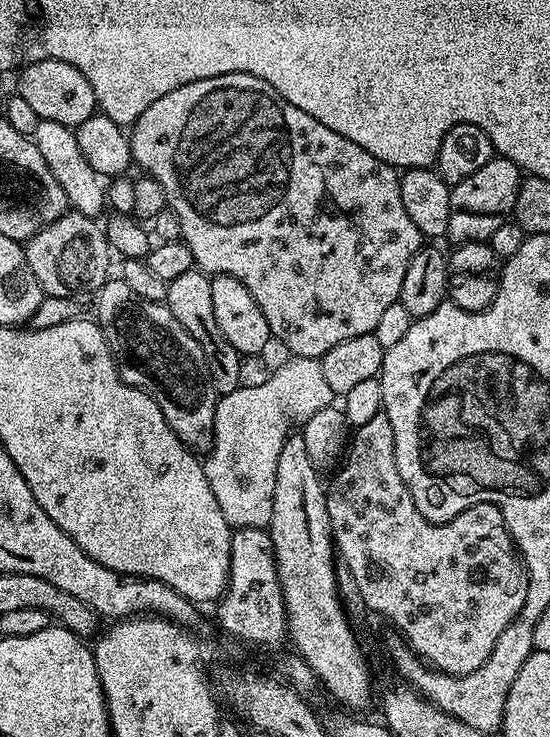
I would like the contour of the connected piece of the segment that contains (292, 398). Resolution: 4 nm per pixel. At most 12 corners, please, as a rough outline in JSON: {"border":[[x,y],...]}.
{"border":[[292,356],[217,399],[203,465],[233,529],[267,529],[278,454],[333,404]]}

